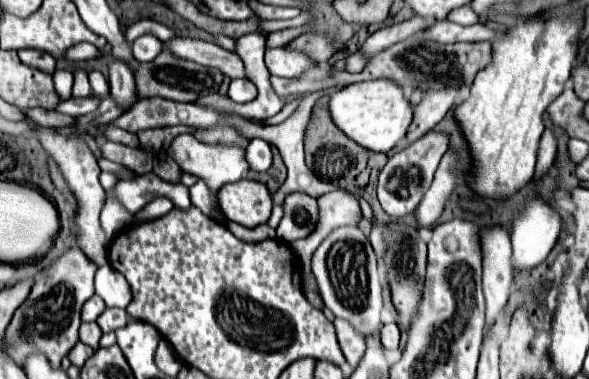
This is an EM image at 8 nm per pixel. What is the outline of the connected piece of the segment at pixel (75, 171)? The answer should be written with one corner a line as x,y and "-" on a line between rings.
39,129
37,131
37,139
41,141
43,149
49,153
49,157
57,163
67,187
71,189
71,193
75,195
79,207
75,209
75,213
71,215
71,225
73,225
73,233
75,233
75,239
79,243
79,247
83,249
83,253
87,257
91,257
91,261
101,267
103,263
107,263
107,239
105,239
105,233
99,225
99,213
101,213
101,207
103,207
103,201
105,201
105,189
101,187
99,183
99,165
93,157
93,153
87,149
87,145
81,141
81,137
63,137
63,135
57,135
53,133
51,129

